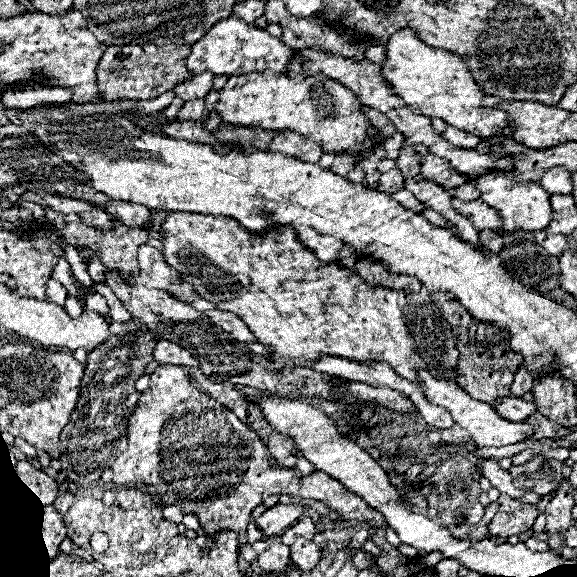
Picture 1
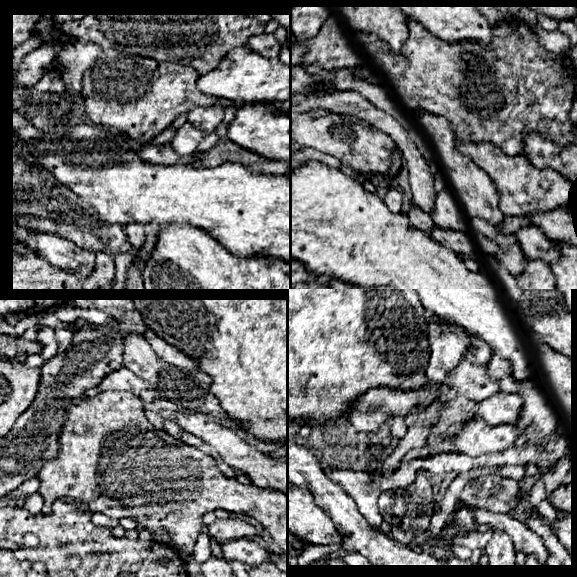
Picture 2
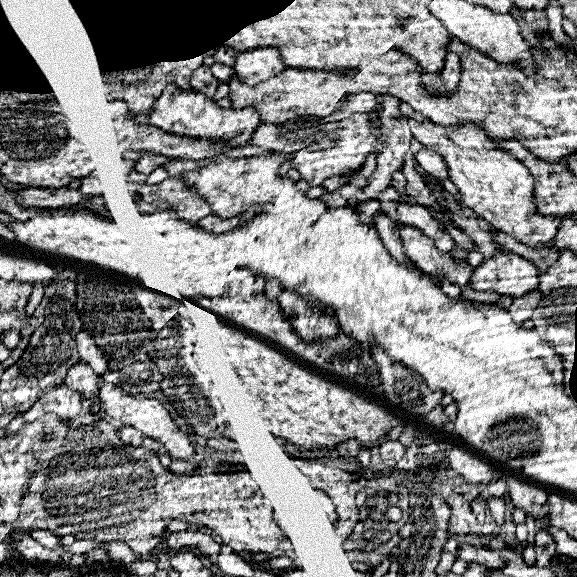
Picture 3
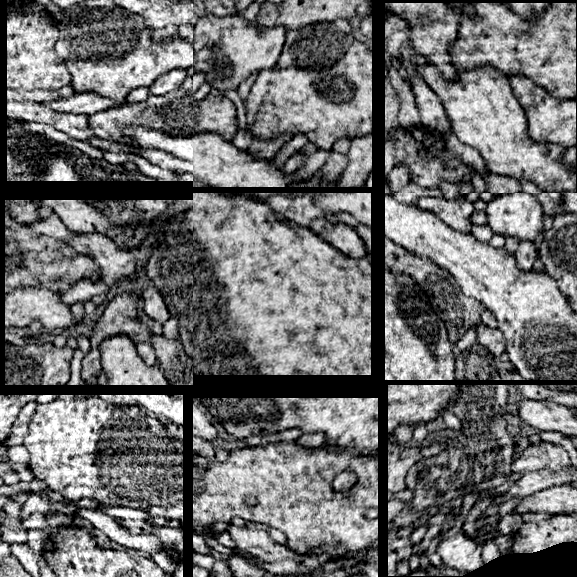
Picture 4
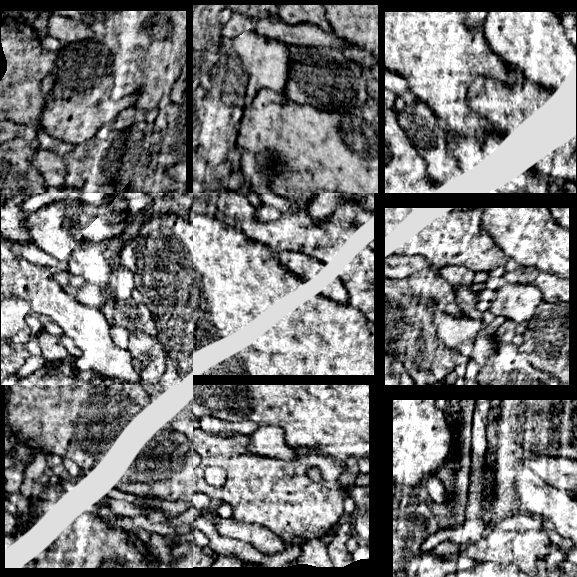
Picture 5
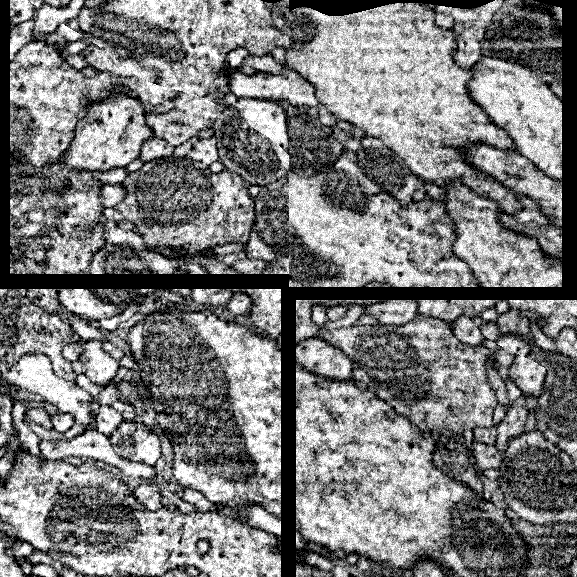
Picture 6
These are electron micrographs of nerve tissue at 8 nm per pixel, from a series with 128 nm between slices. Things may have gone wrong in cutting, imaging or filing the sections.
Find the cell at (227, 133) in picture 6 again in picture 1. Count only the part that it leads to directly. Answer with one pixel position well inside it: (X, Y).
(230, 47)

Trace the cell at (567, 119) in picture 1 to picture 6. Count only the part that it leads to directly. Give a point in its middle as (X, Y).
(554, 242)

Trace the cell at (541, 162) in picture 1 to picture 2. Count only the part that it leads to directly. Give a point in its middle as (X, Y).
(563, 225)

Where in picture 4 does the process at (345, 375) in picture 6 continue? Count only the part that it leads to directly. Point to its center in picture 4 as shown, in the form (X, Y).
(346, 239)

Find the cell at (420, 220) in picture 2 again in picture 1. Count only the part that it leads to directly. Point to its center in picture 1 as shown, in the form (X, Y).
(391, 181)

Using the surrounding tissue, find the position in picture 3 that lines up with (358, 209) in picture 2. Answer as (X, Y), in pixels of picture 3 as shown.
(300, 209)

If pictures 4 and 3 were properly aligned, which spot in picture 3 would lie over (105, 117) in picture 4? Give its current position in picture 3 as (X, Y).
(31, 212)

